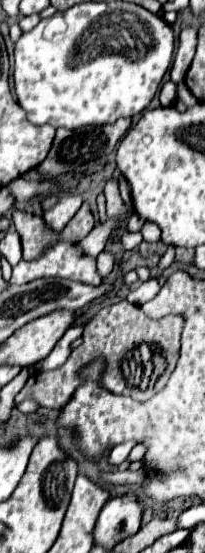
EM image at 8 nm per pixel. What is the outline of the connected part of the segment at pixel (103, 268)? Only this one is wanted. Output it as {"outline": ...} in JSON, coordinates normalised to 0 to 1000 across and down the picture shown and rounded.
{"outline":[[[507,454],[473,465],[473,488],[493,501],[512,503],[551,486],[556,465],[541,458]]]}

